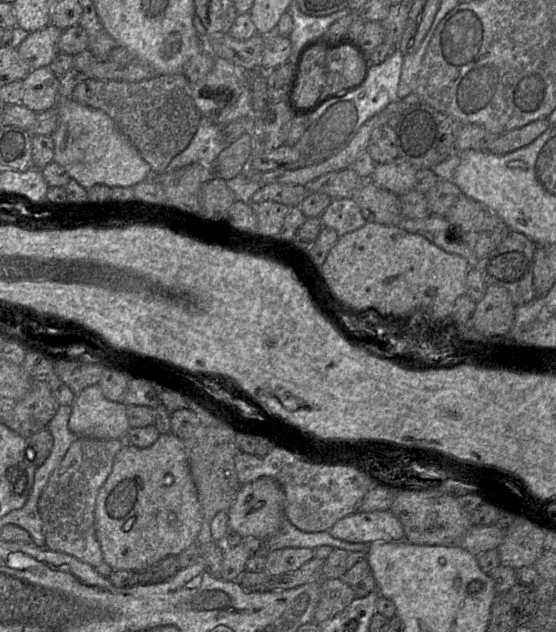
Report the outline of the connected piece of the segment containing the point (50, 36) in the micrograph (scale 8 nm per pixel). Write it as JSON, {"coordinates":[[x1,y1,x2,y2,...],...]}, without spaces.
{"coordinates":[[48,25,41,30,29,33,16,50,31,70,49,67,59,53,58,42,61,33,62,30]]}

